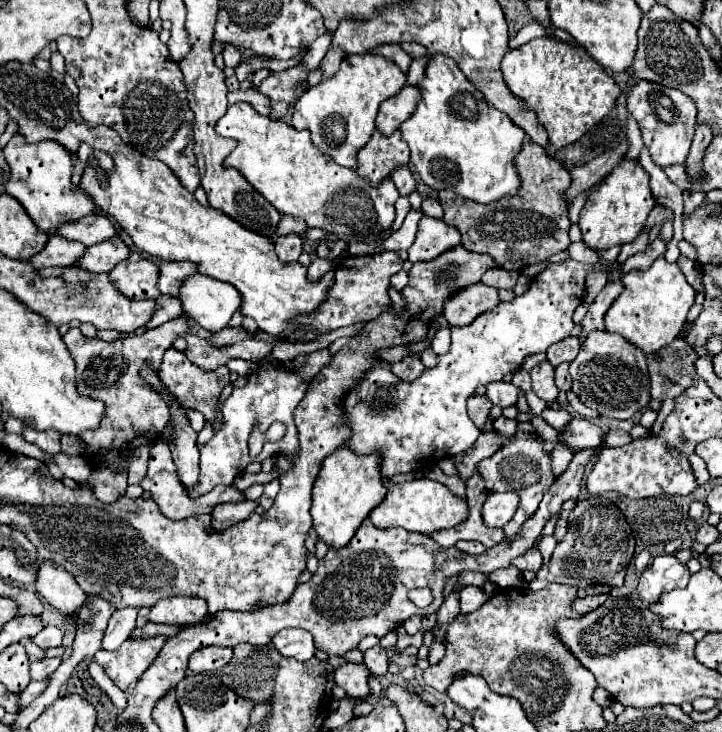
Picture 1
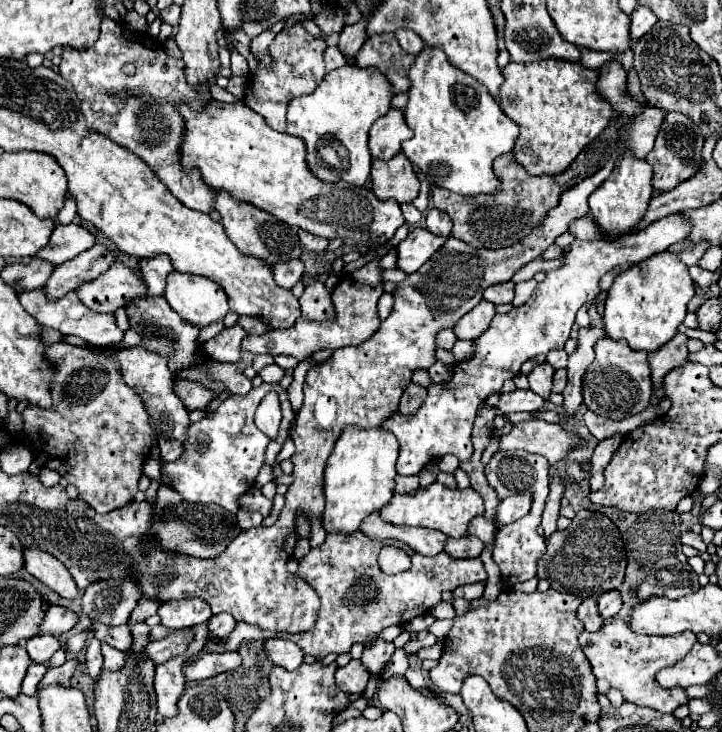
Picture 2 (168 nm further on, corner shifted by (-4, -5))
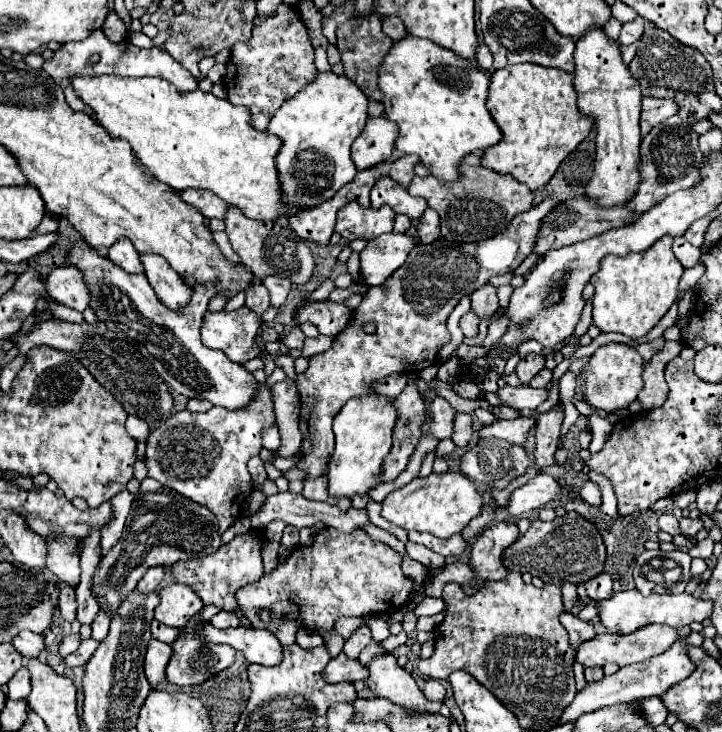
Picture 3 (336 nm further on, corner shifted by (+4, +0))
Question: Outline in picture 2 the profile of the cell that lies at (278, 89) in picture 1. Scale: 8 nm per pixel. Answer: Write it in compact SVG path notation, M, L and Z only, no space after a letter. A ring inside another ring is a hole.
M294 25L288 31L280 31L270 45L270 53L274 59L272 71L260 67L254 75L248 75L248 89L244 95L244 103L250 109L254 109L256 113L260 113L272 129L284 133L288 103L296 97L312 93L320 85L320 79L324 79L324 75L326 75L324 59L322 59L324 49L326 49L326 41L322 37L318 37L318 39L312 37L300 25ZM254 77L264 77L264 79L260 79L260 83L254 87Z

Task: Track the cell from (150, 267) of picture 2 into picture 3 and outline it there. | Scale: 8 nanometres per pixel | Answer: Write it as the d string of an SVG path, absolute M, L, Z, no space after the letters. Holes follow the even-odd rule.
M118 238L110 248L108 248L108 258L118 264L120 268L124 268L130 274L140 274L144 272L138 260L138 252L132 246L132 242L128 242L126 238Z

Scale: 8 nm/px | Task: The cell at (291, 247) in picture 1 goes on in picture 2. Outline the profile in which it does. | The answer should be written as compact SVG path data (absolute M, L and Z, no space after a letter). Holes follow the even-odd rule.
M290 259L290 261L282 261L282 263L274 265L276 283L284 289L292 289L294 283L302 277L302 273L304 273L302 259Z

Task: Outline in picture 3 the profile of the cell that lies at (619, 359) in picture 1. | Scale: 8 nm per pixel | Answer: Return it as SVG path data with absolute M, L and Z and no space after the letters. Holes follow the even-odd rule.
M628 344L600 346L580 374L582 394L598 410L606 410L606 412L624 410L636 400L638 392L642 390L642 368L644 368L644 360L636 352L636 348L630 348Z

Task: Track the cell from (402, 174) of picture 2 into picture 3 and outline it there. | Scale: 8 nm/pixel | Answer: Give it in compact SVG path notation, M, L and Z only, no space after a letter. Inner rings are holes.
M382 178L372 188L372 196L370 198L372 198L372 208L380 208L380 206L386 204L396 214L404 214L410 220L418 220L426 210L424 198L410 196L406 188L396 186L396 182L390 182L390 178Z

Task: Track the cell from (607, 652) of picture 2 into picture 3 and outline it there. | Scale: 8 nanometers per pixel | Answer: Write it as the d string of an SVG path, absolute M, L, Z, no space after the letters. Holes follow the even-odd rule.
M648 624L648 626L642 626L640 630L632 632L632 634L598 634L594 636L592 640L580 644L578 648L578 654L576 654L576 660L584 666L584 668L590 668L590 666L604 666L608 662L612 664L618 664L618 666L628 666L628 664L636 664L636 662L642 662L642 660L648 660L656 654L662 654L664 650L668 650L668 646L672 646L676 642L678 634L674 628L670 626L660 626L660 624Z

